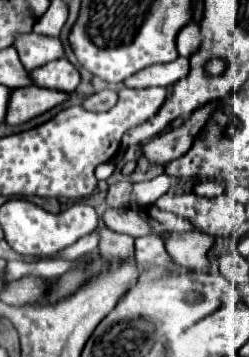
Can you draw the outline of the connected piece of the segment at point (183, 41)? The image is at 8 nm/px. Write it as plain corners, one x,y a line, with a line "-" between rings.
190,22
188,26
184,26
184,28
178,32
176,44
178,44
180,56
190,58
190,56
196,52
196,48
200,48
200,44
202,44
202,34
200,34
198,24

